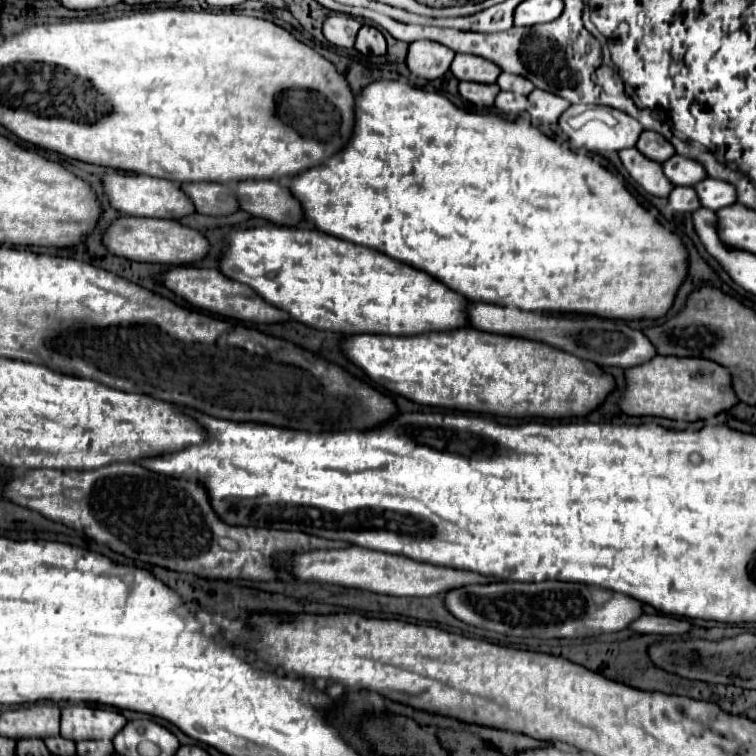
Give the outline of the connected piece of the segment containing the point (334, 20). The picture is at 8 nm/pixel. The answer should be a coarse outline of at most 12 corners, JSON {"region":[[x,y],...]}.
{"region":[[330,15],[324,37],[338,47],[354,47],[362,23],[350,15]]}

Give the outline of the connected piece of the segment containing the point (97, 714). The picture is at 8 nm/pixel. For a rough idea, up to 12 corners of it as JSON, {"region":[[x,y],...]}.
{"region":[[62,707],[60,735],[112,739],[126,725],[114,709]]}

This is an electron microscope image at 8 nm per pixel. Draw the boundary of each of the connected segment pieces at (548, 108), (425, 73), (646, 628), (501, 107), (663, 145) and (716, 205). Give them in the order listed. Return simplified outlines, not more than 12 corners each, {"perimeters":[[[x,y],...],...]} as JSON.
{"perimeters":[[[534,89],[528,113],[556,123],[570,103],[554,93]],[[414,41],[408,69],[416,77],[438,79],[454,51],[434,41]],[[640,615],[630,625],[636,633],[684,635],[688,621],[670,615]],[[500,91],[494,105],[498,113],[522,113],[526,97]],[[642,131],[636,149],[658,163],[674,147],[656,131]],[[706,177],[696,183],[702,207],[718,211],[736,201],[734,185]]]}

